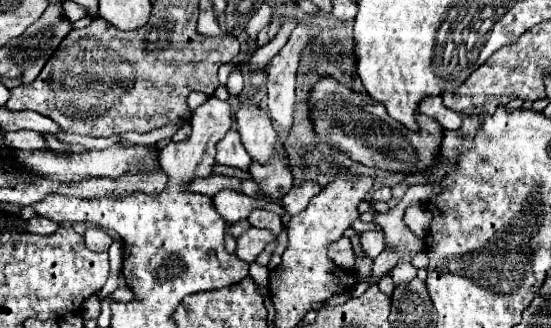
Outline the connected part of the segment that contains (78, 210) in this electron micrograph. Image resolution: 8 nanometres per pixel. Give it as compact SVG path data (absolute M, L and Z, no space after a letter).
M50 194L42 202L34 204L36 212L40 216L46 216L58 224L62 222L86 222L102 228L102 220L106 210L112 208L112 196L110 198L68 198L60 194Z

